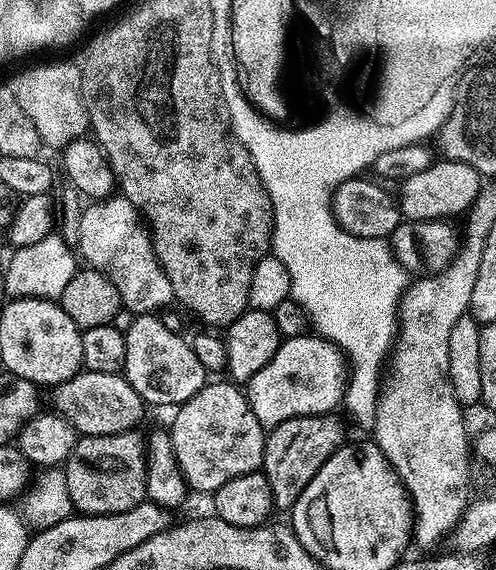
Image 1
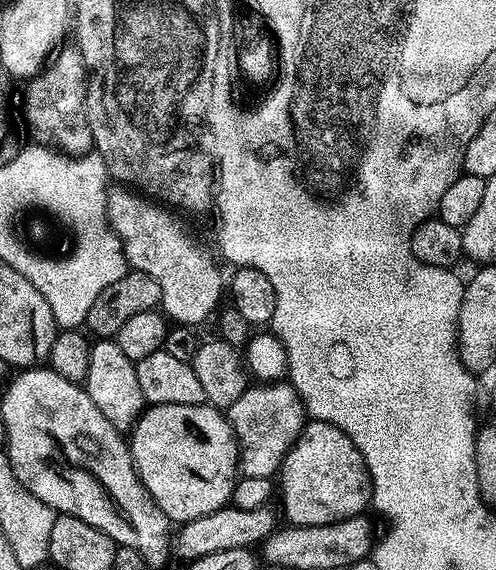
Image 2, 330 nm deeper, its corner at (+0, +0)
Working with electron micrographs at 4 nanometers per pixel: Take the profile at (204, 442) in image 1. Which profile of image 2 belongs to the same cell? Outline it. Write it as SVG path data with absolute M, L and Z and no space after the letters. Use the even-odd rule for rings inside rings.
M207 402L194 406L154 404L145 407L143 414L136 419L136 425L130 430L130 447L133 466L141 482L157 506L177 525L200 520L204 516L215 517L231 501L232 487L238 479L240 448L236 444L236 435L228 423L228 417L221 409Z

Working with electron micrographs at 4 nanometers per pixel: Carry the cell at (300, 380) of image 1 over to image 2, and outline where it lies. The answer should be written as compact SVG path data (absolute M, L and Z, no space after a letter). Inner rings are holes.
M260 382L250 386L242 398L226 410L240 448L239 471L250 478L275 477L284 463L284 456L292 449L292 443L299 438L306 423L304 404L296 389L288 382L276 383Z

